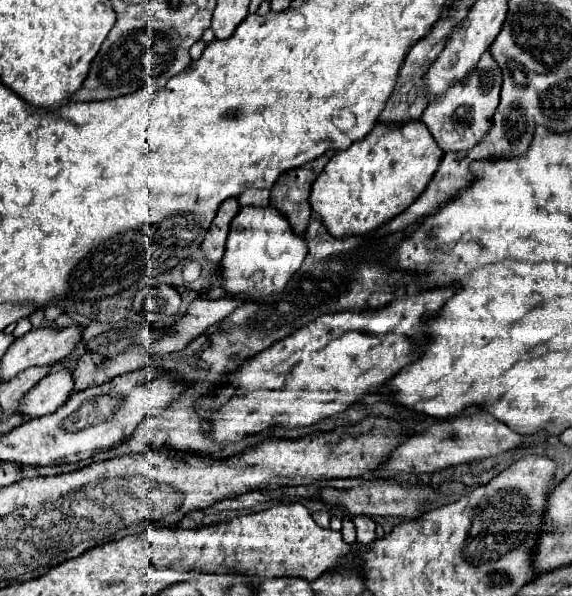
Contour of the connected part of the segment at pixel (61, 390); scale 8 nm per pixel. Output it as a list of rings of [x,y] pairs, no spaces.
[[[69,369],[53,371],[25,393],[25,399],[21,399],[21,407],[17,407],[17,413],[25,417],[49,415],[57,407],[61,407],[65,399],[69,399],[71,389],[73,389],[71,371]]]

